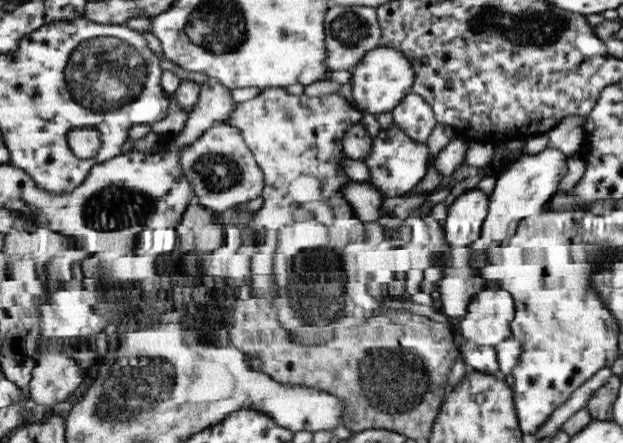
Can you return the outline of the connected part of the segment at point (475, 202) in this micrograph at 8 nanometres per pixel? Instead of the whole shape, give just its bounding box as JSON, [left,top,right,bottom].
[444,187,488,249]

